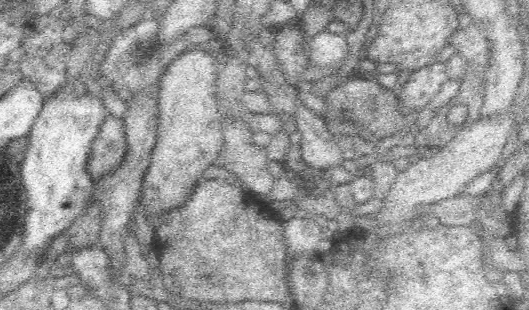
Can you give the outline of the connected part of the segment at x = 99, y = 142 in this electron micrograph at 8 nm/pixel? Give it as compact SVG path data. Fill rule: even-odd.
M108 114L93 142L86 167L94 179L115 172L127 152L124 119Z

